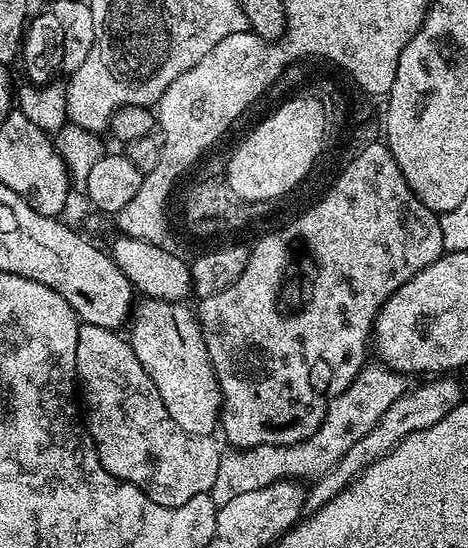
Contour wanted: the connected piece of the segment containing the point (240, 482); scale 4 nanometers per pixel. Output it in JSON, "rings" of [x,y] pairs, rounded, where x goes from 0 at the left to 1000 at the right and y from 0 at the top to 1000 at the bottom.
{"rings":[[[786,661],[776,666],[763,690],[720,726],[712,726],[699,739],[699,754],[686,777],[658,803],[609,814],[549,814],[547,818],[513,818],[485,821],[470,830],[464,850],[464,872],[449,894],[451,914],[462,923],[509,909],[530,894],[558,894],[558,887],[575,887],[594,876],[645,872],[662,880],[675,869],[694,865],[754,814],[754,807],[780,799],[806,766],[857,719],[865,719],[874,706],[872,688],[857,679],[842,679],[816,661]]]}

